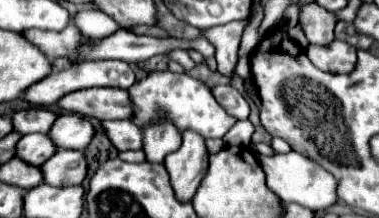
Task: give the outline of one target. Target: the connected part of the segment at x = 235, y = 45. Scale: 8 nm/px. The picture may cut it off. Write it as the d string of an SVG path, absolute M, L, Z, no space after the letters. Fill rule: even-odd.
M247 20L201 30L201 34L215 46L217 70L227 78L233 76L233 68L237 64L237 50L239 50L239 42L241 42L241 32L245 26L247 26Z

